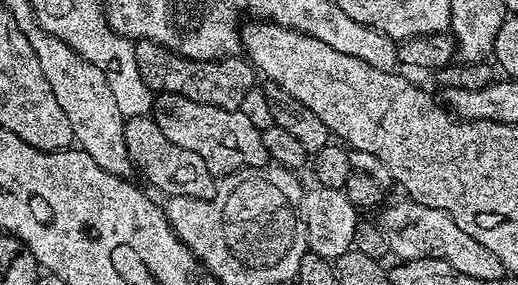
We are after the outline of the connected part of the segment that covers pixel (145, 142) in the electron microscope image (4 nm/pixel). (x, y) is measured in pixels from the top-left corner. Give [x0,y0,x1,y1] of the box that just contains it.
[124,115,216,200]

